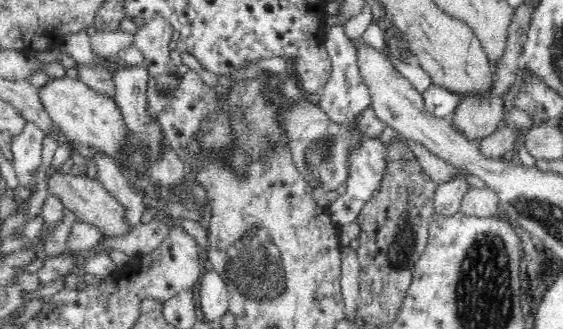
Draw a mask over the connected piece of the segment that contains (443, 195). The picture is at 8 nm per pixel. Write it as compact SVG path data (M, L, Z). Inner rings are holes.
M462 170L463 176L455 176L453 182L443 181L437 185L434 193L434 213L440 216L453 216L459 212L463 196L468 192L470 186L464 184L470 174Z

